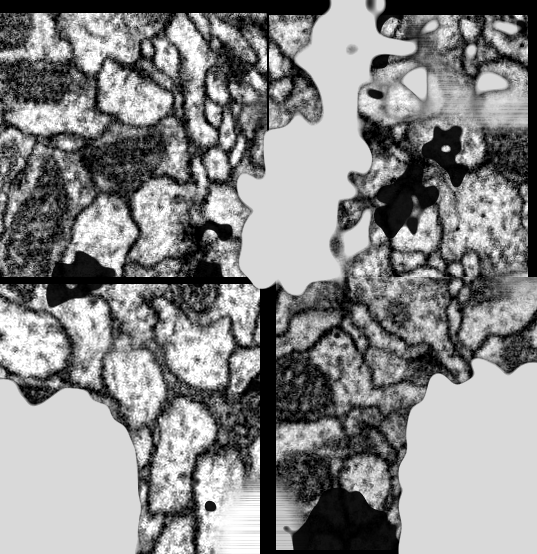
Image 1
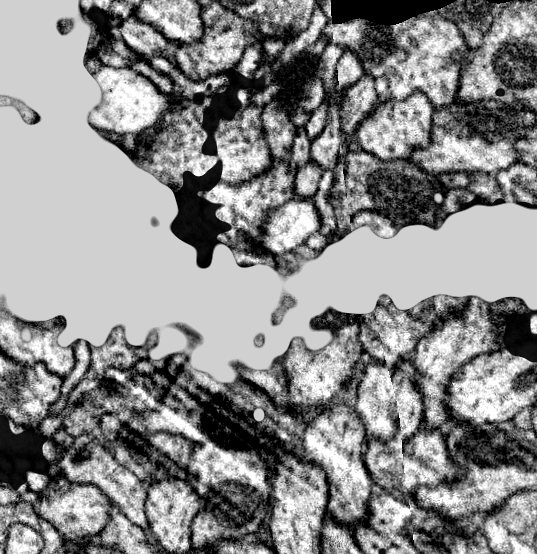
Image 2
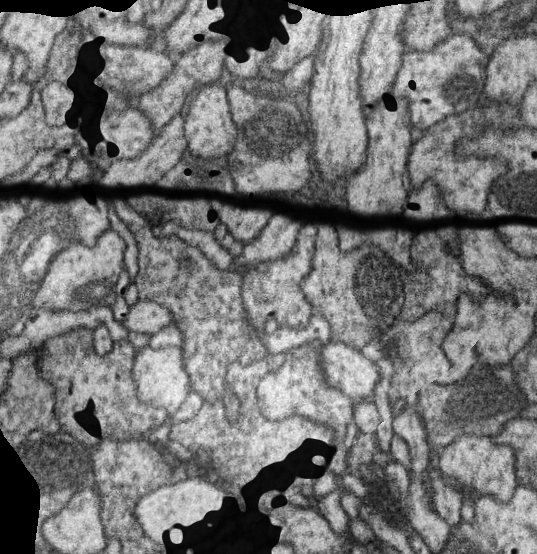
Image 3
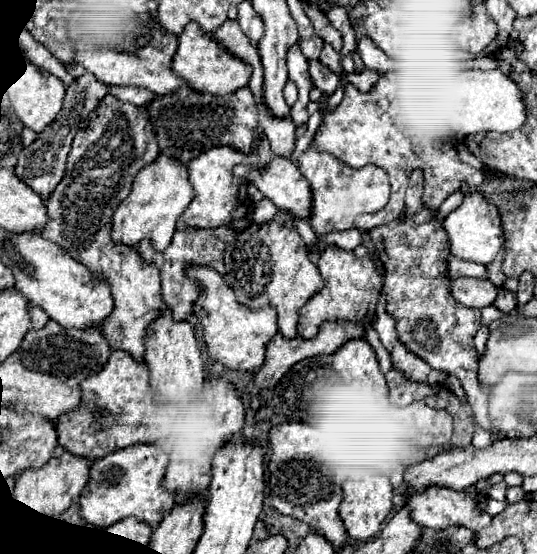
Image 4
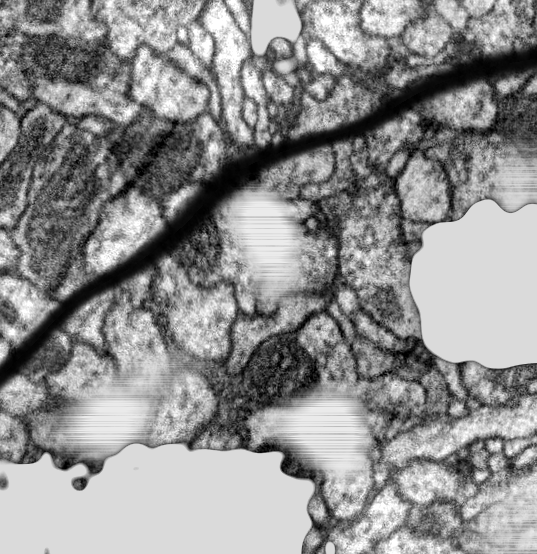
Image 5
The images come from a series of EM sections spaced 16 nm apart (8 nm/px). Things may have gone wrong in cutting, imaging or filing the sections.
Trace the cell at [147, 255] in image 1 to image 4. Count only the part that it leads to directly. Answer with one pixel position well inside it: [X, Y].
[221, 199]

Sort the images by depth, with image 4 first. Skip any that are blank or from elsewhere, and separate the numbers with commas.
4, 5, 1, 3, 2

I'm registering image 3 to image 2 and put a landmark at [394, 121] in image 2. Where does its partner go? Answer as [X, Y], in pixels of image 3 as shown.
[476, 475]

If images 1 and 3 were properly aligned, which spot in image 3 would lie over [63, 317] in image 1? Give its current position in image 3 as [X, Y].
[506, 252]

